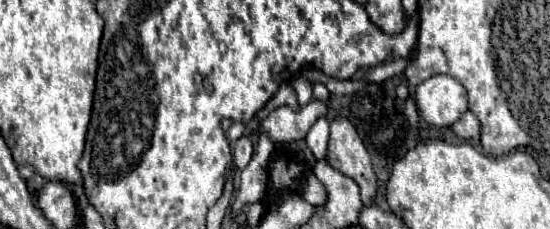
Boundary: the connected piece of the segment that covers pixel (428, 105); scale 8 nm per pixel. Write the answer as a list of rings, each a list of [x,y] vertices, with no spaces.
[[[432,76],[416,86],[416,106],[420,116],[432,126],[450,126],[468,110],[464,86],[452,76]]]

